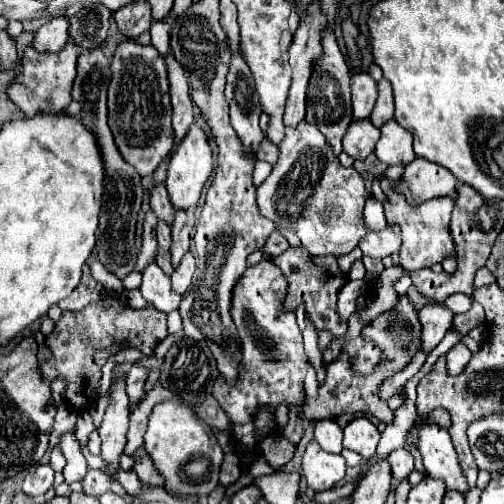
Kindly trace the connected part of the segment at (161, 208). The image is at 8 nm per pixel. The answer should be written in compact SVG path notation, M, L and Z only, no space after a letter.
M160 183L160 185L154 187L152 197L150 197L150 205L152 205L154 213L158 215L158 219L166 221L168 225L174 223L176 209L174 209L174 205L172 205L170 199L168 199L168 191L166 191L166 185L164 185L164 183Z

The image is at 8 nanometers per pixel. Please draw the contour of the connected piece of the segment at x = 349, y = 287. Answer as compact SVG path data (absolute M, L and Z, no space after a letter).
M348 281L340 295L338 295L338 315L342 315L342 319L350 319L350 315L354 313L356 307L356 297L362 295L366 291L364 281Z

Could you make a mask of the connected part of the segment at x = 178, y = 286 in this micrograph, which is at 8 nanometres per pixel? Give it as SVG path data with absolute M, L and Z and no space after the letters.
M186 253L184 257L182 257L182 261L180 261L180 265L174 269L174 273L172 273L172 289L178 293L178 295L184 295L188 289L190 289L190 285L192 285L192 277L194 277L194 269L196 269L196 265L194 265L194 257L192 257L192 253Z

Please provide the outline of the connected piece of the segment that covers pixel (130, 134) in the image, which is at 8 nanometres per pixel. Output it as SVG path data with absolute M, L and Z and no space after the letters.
M126 41L118 45L110 67L112 79L108 85L108 123L114 133L116 147L126 163L136 167L138 175L152 175L156 167L170 157L174 147L166 65L162 55L152 45L142 47L134 41Z

